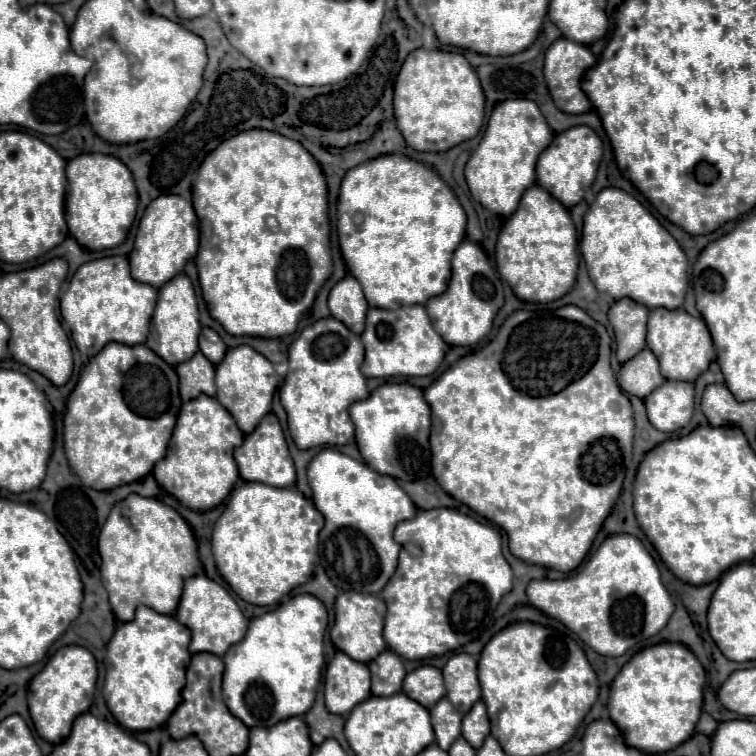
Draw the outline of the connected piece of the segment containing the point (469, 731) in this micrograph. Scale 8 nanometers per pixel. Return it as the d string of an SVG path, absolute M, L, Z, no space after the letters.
M478 700L468 714L464 714L462 720L462 736L474 746L480 748L484 738L490 734L490 722L486 716L486 706L482 700Z

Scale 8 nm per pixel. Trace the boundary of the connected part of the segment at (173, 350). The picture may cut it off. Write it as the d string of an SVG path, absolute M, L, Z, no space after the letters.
M178 274L176 278L172 278L172 282L166 282L158 292L158 304L150 322L150 334L146 346L154 350L160 358L164 358L164 362L176 366L198 352L198 334L200 334L200 322L198 322L198 304L194 288L186 274Z

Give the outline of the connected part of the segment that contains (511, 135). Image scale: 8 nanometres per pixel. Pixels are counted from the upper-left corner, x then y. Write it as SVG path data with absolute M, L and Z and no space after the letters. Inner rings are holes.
M526 98L500 102L488 120L476 152L468 158L464 168L472 198L494 214L510 216L516 210L522 192L536 182L536 158L550 144L552 136L554 134L540 114L536 102Z

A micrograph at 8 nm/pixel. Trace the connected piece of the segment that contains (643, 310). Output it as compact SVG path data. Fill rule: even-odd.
M622 298L610 306L608 318L614 330L618 362L634 358L646 346L648 308L630 298Z

